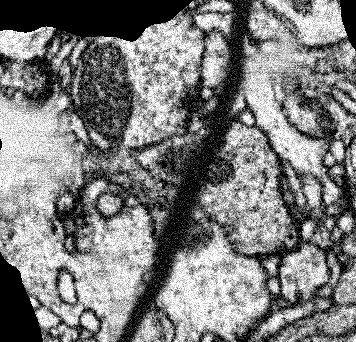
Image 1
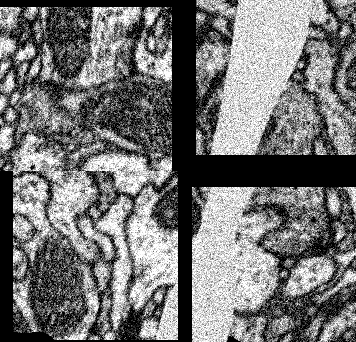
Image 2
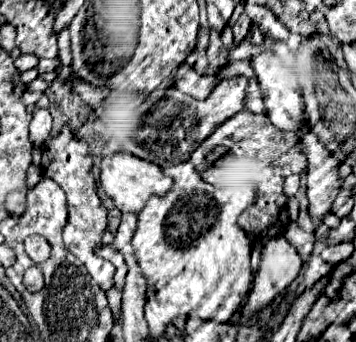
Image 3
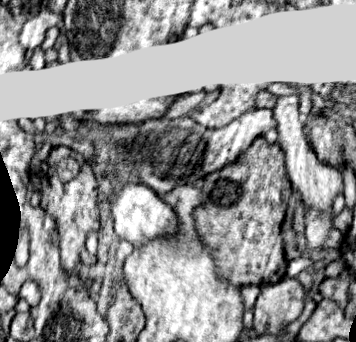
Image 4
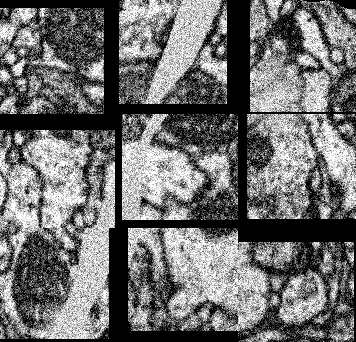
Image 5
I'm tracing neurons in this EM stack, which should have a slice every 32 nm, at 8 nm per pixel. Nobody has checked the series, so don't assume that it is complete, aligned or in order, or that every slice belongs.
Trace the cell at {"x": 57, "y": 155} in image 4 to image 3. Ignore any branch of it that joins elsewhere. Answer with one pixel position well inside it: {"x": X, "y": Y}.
{"x": 69, "y": 162}

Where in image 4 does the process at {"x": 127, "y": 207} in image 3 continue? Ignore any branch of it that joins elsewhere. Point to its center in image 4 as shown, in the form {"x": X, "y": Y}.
{"x": 138, "y": 215}

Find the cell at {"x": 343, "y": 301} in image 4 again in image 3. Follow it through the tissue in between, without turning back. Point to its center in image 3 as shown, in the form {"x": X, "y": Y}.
{"x": 344, "y": 233}

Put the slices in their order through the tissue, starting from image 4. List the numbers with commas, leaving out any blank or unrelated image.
4, 1, 5, 2, 3

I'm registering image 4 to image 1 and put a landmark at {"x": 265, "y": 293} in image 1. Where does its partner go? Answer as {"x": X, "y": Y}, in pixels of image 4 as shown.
{"x": 239, "y": 321}

